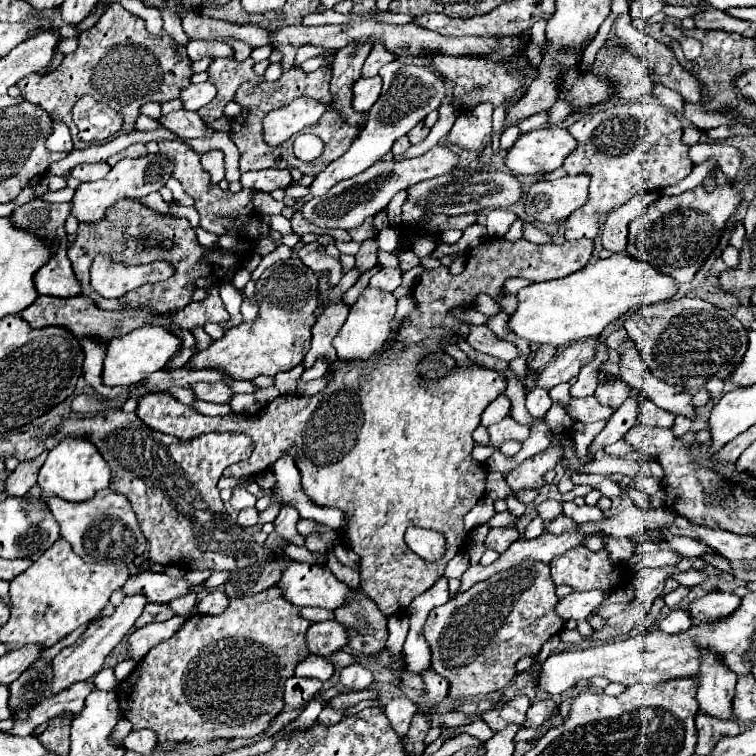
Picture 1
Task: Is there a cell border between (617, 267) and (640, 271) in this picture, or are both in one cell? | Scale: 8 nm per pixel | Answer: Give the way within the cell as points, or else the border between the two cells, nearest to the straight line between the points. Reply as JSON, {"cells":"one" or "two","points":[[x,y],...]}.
{"cells":"one","points":[[630,268]]}

